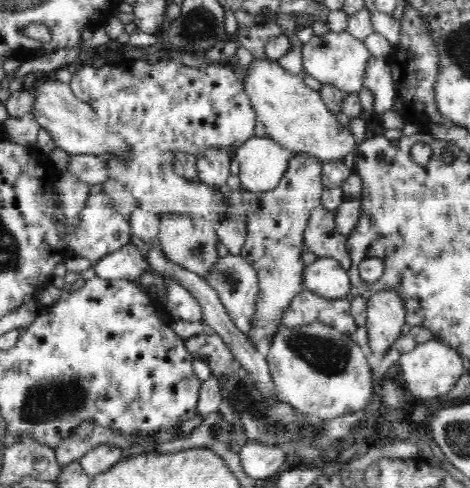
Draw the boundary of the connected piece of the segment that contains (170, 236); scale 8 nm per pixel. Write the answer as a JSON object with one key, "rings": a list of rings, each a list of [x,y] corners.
{"rings":[[[183,214],[161,215],[158,238],[165,257],[192,273],[206,274],[219,258],[216,248],[220,241],[218,234],[214,224],[205,220],[192,220]]]}

